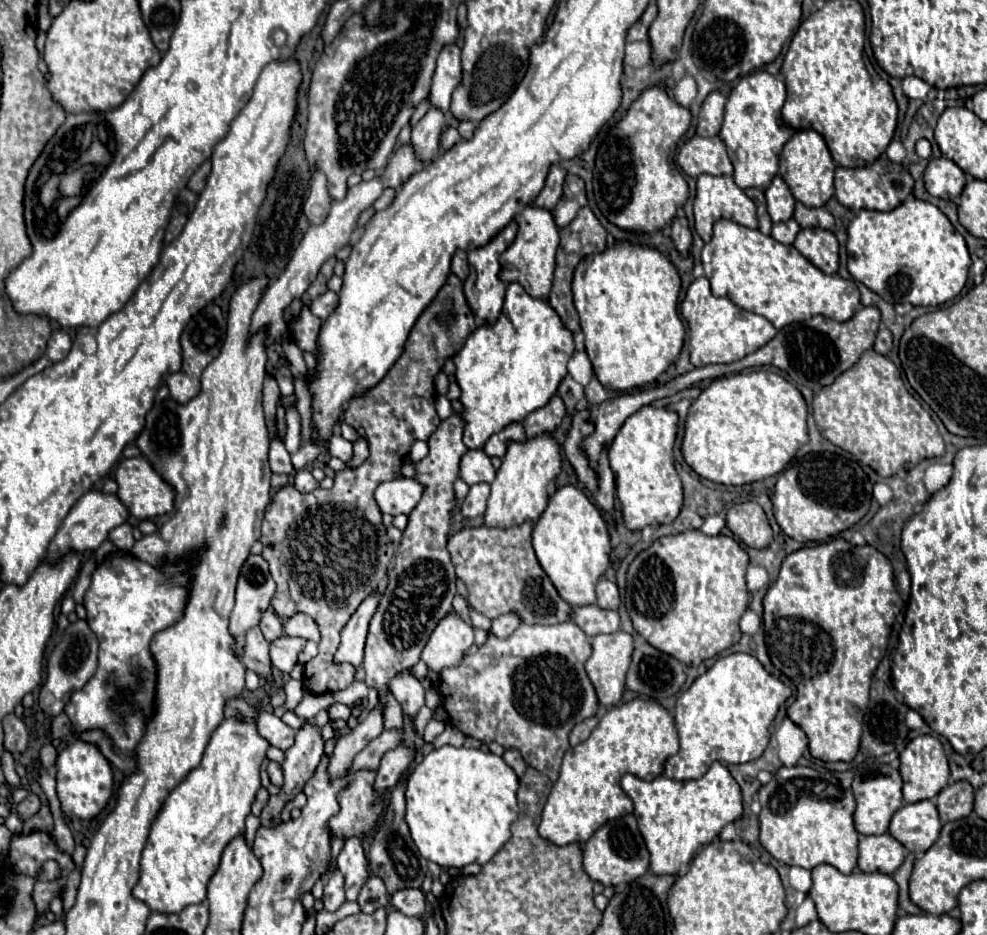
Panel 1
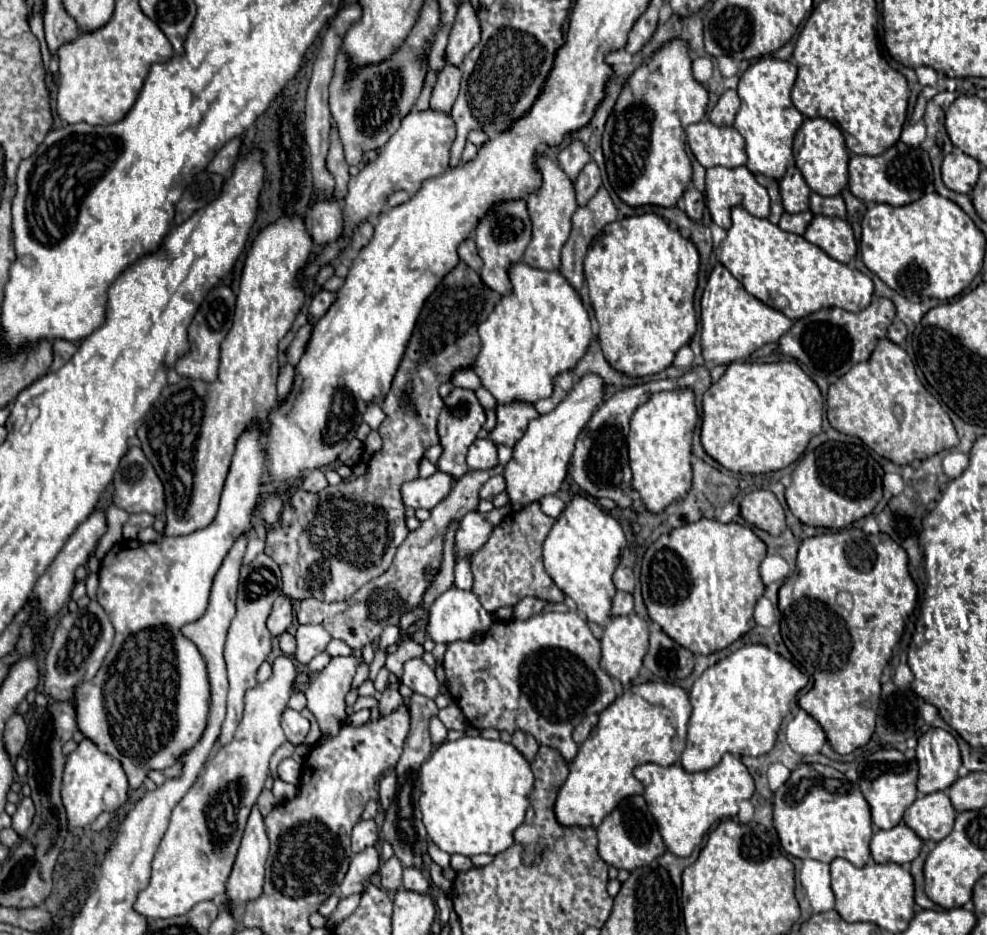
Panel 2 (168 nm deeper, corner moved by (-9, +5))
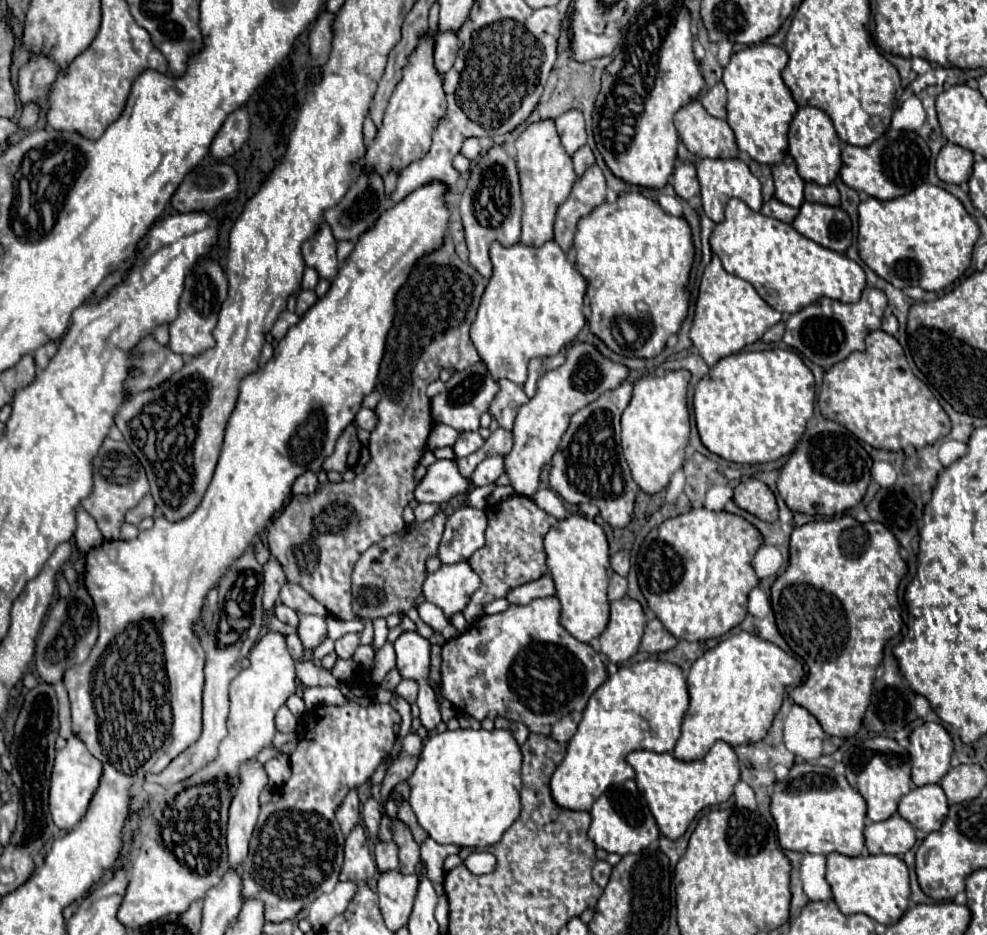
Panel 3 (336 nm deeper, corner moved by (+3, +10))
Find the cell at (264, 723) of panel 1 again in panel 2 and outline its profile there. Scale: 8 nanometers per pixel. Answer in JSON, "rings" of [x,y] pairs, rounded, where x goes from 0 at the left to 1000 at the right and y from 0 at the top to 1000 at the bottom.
{"rings":[[[289,758],[287,760],[287,782],[291,793],[295,793],[297,797],[303,797],[309,793],[311,784],[313,784],[313,771],[297,758]]]}

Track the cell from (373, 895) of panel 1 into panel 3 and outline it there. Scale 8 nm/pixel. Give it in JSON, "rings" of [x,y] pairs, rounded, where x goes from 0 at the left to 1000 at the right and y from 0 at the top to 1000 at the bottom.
{"rings":[[[382,901],[380,903],[380,922],[382,922],[382,930],[384,933],[396,933],[404,928],[404,920],[402,920],[402,903],[398,901]]]}

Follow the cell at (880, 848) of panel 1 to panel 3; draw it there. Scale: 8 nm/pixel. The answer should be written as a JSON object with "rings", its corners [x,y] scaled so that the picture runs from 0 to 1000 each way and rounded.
{"rings":[[[905,871],[901,877],[880,881],[876,886],[876,907],[880,913],[907,913],[915,916],[927,903],[927,888],[925,883]]]}

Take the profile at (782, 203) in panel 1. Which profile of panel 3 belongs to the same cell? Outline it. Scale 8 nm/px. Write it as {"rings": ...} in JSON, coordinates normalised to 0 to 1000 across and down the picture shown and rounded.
{"rings":[[[795,167],[795,171],[783,178],[783,193],[785,193],[785,212],[797,220],[810,222],[814,216],[814,190],[807,186],[805,171]]]}

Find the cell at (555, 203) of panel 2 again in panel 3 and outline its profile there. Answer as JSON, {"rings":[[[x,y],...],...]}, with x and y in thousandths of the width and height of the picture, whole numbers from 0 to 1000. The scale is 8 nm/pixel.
{"rings":[[[550,128],[536,133],[532,141],[522,152],[524,158],[524,182],[528,195],[528,212],[530,212],[530,244],[528,244],[528,261],[532,263],[550,263],[560,255],[560,237],[564,222],[579,207],[583,184],[579,175],[579,167],[572,165],[566,143],[562,139],[560,128]]]}

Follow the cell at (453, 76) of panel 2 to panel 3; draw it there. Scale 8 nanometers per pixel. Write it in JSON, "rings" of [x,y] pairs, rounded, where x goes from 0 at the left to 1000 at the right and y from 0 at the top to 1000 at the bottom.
{"rings":[[[445,36],[439,49],[439,64],[441,73],[447,81],[451,81],[461,64],[463,58],[463,39],[461,36]]]}

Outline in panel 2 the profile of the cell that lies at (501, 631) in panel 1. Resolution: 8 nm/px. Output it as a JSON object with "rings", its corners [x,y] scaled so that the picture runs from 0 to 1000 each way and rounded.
{"rings":[[[532,639],[522,647],[522,662],[536,662],[540,658],[544,658],[546,653],[550,653],[554,647],[554,643],[544,641],[544,639]]]}

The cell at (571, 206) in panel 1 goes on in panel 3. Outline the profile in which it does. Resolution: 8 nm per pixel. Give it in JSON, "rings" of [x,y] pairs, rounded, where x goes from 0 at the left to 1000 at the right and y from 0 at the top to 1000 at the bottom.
{"rings":[[[597,156],[587,158],[587,160],[581,165],[581,180],[583,180],[585,190],[589,190],[589,188],[593,186],[593,182],[595,182],[597,178],[601,178],[601,173],[603,173],[603,167],[601,167],[601,163],[597,160]]]}

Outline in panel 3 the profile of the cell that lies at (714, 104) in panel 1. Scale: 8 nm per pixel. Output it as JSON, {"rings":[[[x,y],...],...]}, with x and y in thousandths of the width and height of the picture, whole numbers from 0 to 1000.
{"rings":[[[726,88],[716,101],[712,101],[710,111],[720,124],[735,126],[735,122],[737,122],[737,118],[735,118],[735,113],[737,113],[737,96],[735,96],[733,88]]]}

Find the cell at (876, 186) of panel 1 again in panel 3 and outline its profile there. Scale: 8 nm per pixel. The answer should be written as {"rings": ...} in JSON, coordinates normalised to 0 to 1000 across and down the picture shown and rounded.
{"rings":[[[899,139],[891,150],[887,150],[878,158],[870,156],[854,156],[852,160],[852,193],[868,203],[876,205],[889,214],[905,214],[925,205],[931,197],[939,193],[943,163],[937,150],[927,141],[913,141],[913,139]]]}

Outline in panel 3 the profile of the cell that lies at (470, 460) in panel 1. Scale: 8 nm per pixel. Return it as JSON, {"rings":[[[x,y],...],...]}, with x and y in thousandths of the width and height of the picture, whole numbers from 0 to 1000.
{"rings":[[[467,462],[465,471],[459,475],[459,481],[461,481],[463,490],[469,490],[469,488],[483,483],[489,477],[489,473],[491,471],[485,466],[485,462]]]}

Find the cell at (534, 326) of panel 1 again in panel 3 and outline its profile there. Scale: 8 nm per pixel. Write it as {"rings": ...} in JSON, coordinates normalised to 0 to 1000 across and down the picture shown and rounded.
{"rings":[[[562,257],[546,265],[526,259],[510,265],[499,259],[497,280],[499,295],[487,319],[483,340],[477,347],[477,364],[502,409],[514,404],[530,413],[536,385],[566,379],[593,349],[589,332],[595,302]]]}

